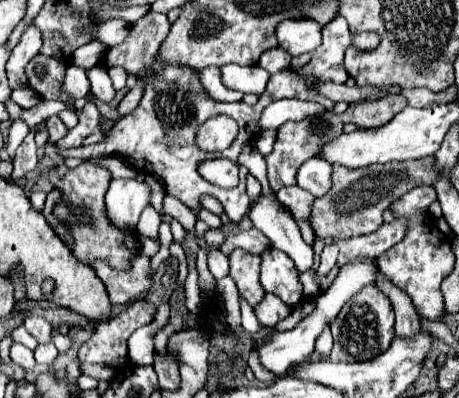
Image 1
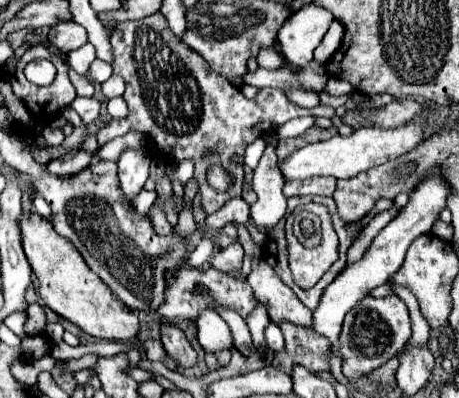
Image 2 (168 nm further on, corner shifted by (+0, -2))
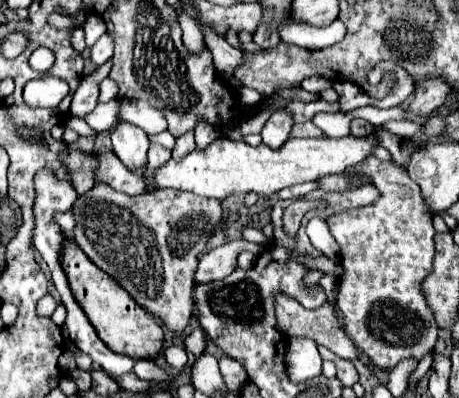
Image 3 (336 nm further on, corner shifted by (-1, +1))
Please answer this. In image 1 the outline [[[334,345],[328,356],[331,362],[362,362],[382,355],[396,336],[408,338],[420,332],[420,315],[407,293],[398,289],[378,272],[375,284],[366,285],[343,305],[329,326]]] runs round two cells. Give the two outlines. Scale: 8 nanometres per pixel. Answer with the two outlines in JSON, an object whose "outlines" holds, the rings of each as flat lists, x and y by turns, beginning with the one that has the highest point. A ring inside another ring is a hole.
{"outlines":[[[380,272,377,274,374,285,385,294,388,300,391,300,395,312,394,330,396,336,408,338,420,332,420,315,415,310,415,306,411,302,409,295,398,289]],[[366,285,360,293,343,305,340,313,329,326,334,345,328,356,331,362,362,362,382,355,396,337,394,330,395,312,391,300,376,285]]]}

